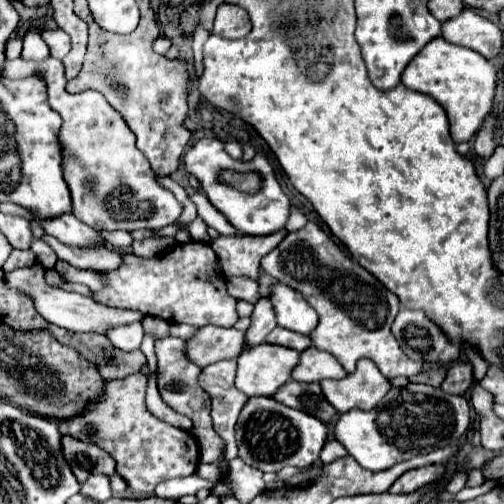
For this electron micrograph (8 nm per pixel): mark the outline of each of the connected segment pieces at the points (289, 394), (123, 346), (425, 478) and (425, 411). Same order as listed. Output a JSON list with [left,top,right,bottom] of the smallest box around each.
[[275,381,337,425],[107,323,143,351],[389,465,443,493],[335,383,471,471]]

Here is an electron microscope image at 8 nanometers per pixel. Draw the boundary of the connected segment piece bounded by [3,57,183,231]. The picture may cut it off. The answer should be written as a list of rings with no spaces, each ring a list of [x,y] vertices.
[[[17,57],[5,61],[3,73],[11,79],[41,73],[47,81],[49,103],[63,117],[59,135],[61,143],[65,145],[63,171],[73,199],[73,215],[79,221],[93,229],[135,231],[141,227],[167,227],[179,219],[183,205],[171,191],[159,187],[145,155],[137,151],[127,123],[121,119],[121,115],[117,115],[117,111],[113,111],[101,93],[83,91],[79,95],[69,95],[65,91],[67,81],[63,75],[63,63],[53,57],[43,61],[25,61]]]

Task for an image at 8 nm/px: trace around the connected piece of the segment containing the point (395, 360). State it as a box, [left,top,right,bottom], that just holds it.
[261,221,425,379]

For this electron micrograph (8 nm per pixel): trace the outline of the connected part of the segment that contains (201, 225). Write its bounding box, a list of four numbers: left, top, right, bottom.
[183,217,209,243]

